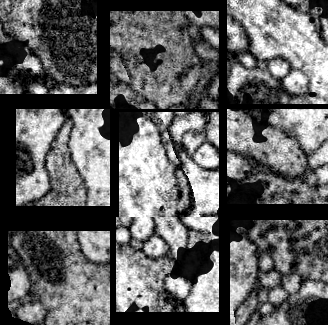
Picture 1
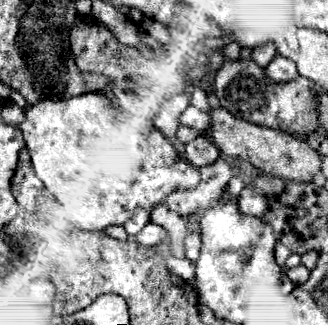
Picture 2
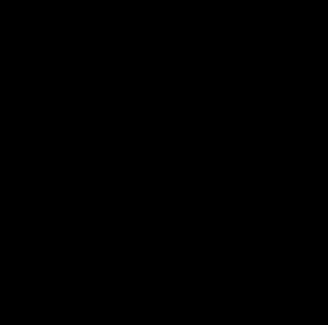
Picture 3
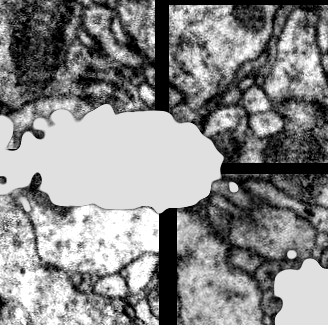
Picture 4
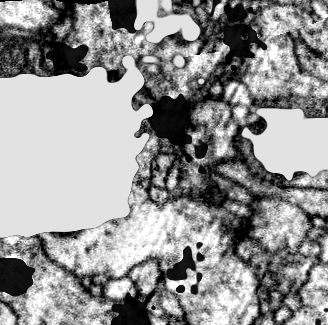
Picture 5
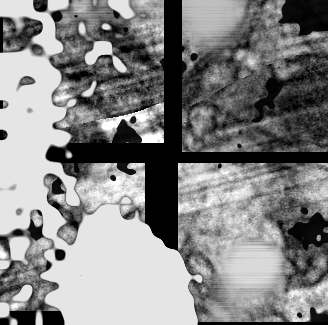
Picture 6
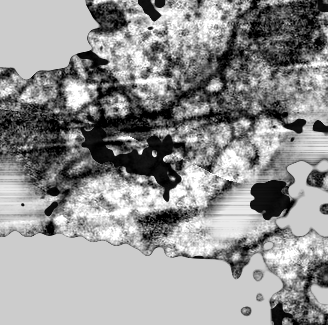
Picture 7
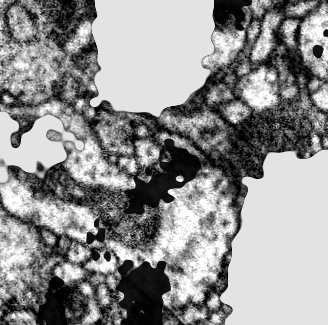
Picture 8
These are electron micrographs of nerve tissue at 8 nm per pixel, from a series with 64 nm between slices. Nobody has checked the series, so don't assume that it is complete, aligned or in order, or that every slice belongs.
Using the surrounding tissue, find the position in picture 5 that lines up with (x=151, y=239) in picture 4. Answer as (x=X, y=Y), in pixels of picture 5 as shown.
(x=158, y=237)

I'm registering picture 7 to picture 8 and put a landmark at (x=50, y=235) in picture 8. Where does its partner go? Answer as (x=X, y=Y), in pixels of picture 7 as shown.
(x=236, y=251)

